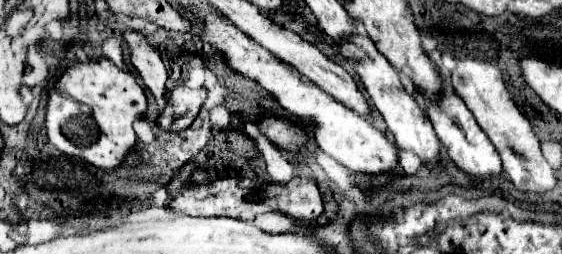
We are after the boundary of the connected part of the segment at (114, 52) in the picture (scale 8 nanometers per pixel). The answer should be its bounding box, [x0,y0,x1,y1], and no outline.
[102,37,132,73]

